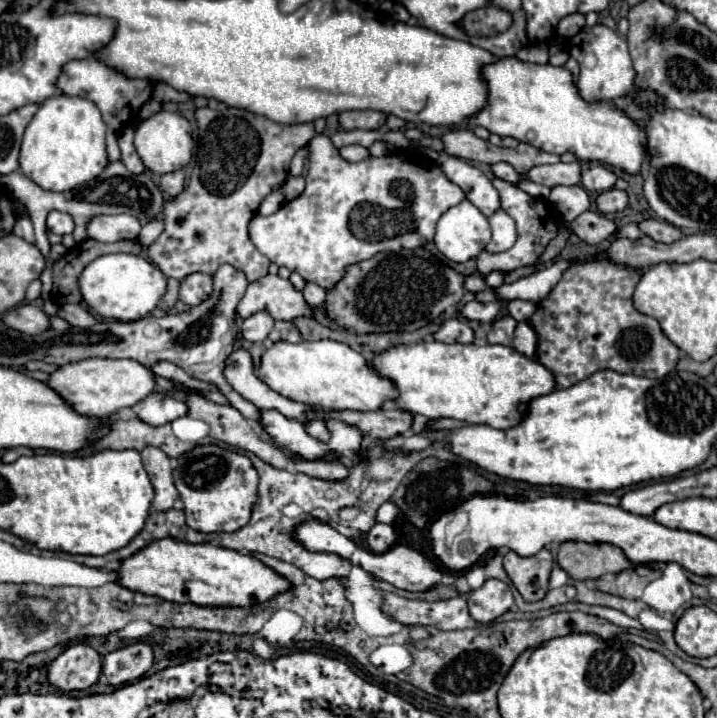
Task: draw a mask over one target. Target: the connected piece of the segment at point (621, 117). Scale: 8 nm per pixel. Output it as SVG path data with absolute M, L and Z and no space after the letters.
M499 58L497 62L485 64L481 68L481 76L487 84L487 104L469 118L469 124L477 124L487 128L491 134L497 136L511 136L519 142L533 144L545 152L563 154L573 152L579 160L595 160L595 162L607 162L615 168L621 168L629 174L637 174L641 170L641 164L649 160L645 152L645 130L637 126L631 118L627 118L621 110L617 110L609 102L591 102L587 104L573 84L571 72L565 68L555 68L551 64L531 64L523 62L519 58Z

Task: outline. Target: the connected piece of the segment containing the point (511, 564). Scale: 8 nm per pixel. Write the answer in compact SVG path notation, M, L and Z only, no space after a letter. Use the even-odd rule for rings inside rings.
M547 548L529 558L507 552L503 558L503 568L525 602L537 602L545 598L549 590L549 574L553 568L553 556Z

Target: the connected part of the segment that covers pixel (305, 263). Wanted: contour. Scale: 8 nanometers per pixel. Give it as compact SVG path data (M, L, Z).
M317 134L309 144L309 170L305 176L305 190L291 202L283 202L281 208L269 216L255 214L249 222L249 238L255 248L267 256L273 264L285 266L291 272L303 276L305 282L313 282L325 290L333 288L345 274L345 266L371 258L377 252L419 248L433 240L435 224L445 210L459 204L465 194L453 184L437 162L423 154L395 152L383 158L367 158L361 162L347 162L339 156L339 150L325 134Z

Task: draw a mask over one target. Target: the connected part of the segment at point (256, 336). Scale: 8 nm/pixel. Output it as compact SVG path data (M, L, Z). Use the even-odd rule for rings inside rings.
M257 312L257 314L249 316L249 318L245 318L243 326L241 326L243 340L249 340L249 342L267 340L273 324L275 324L275 320L267 312Z

